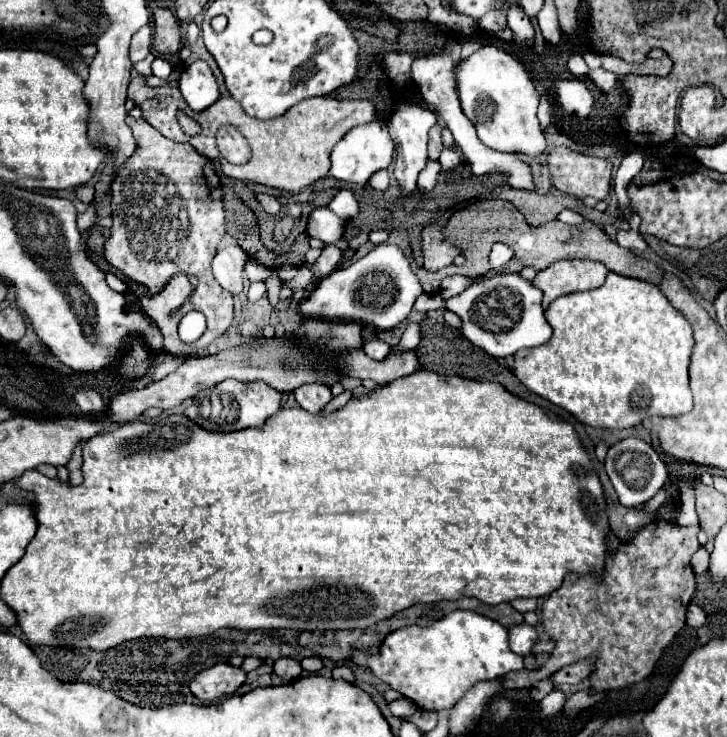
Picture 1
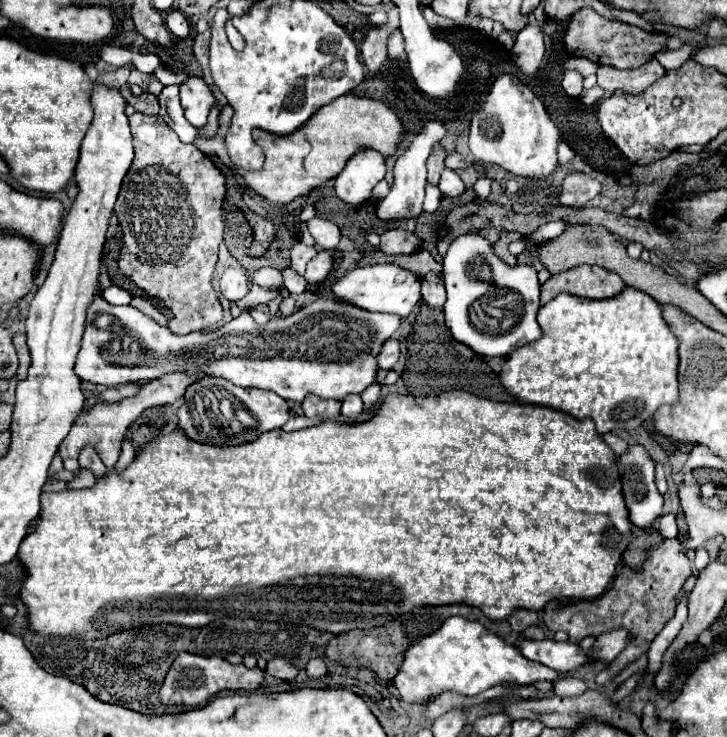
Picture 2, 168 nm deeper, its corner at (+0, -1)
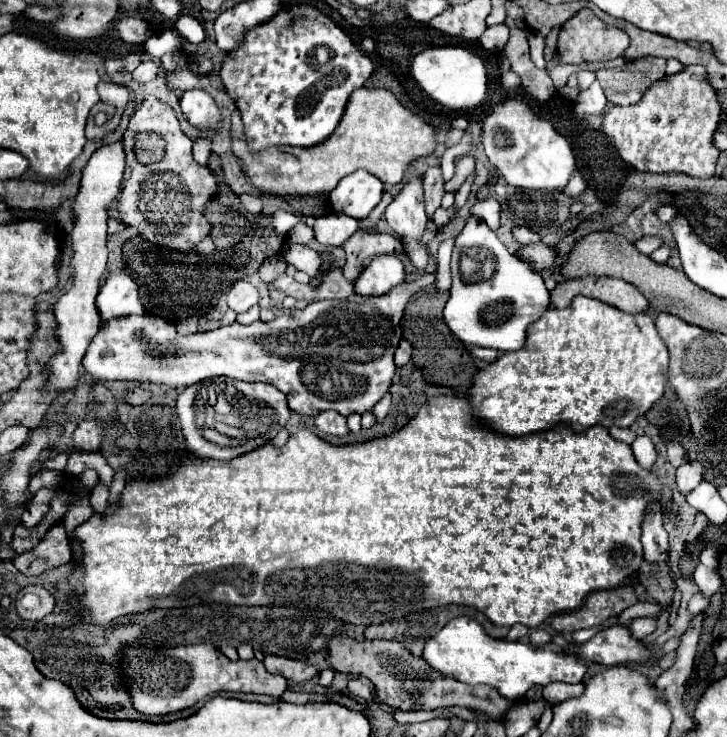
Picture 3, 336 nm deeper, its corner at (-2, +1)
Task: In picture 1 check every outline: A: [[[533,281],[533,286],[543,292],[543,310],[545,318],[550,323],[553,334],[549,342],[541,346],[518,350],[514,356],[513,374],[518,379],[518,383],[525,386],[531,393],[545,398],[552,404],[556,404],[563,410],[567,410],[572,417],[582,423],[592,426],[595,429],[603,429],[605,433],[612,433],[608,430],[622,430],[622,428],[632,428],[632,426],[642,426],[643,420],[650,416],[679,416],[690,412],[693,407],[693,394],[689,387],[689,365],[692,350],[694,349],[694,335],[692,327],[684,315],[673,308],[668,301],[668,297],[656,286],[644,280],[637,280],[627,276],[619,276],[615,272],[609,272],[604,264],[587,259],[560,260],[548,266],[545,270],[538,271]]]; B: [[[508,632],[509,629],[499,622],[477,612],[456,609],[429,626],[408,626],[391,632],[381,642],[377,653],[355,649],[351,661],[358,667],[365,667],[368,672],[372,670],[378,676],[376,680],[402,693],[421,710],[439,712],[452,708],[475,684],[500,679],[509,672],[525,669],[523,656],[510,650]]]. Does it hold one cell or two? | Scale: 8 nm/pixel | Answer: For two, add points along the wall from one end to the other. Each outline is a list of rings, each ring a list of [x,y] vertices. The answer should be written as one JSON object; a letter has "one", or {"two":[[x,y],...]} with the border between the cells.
{"A":{"two":[[609,272],[601,285],[593,289],[573,291],[559,295],[549,304],[545,311]]},"B":"one"}

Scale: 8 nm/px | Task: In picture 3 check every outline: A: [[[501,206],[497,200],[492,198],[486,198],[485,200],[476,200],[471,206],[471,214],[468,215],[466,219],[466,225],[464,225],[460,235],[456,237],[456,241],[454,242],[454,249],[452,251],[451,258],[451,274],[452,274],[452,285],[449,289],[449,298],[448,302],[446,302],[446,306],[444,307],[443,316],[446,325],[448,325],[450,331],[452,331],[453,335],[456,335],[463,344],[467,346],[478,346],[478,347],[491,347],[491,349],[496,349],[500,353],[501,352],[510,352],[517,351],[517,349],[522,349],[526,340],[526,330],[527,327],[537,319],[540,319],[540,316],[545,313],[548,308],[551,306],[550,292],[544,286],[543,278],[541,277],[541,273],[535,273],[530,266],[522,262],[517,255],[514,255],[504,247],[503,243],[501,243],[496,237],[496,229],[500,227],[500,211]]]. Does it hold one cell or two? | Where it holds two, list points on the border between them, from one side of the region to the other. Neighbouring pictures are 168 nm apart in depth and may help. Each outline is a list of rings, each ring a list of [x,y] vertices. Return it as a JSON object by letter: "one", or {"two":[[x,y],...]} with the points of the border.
{"A":{"two":[[472,213],[477,213],[481,216],[494,231]]}}

